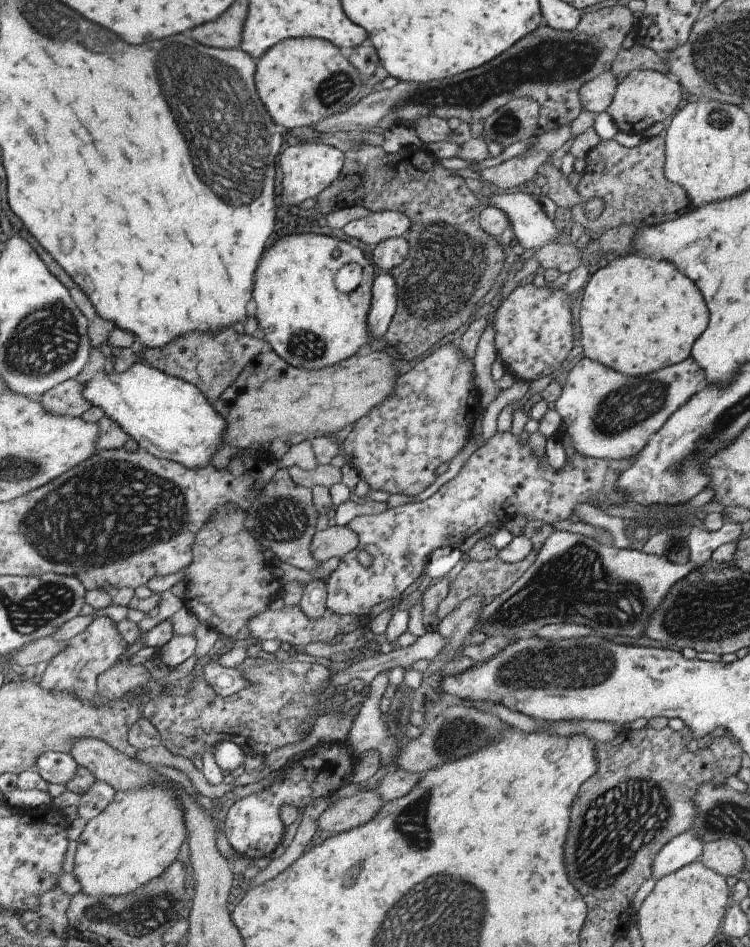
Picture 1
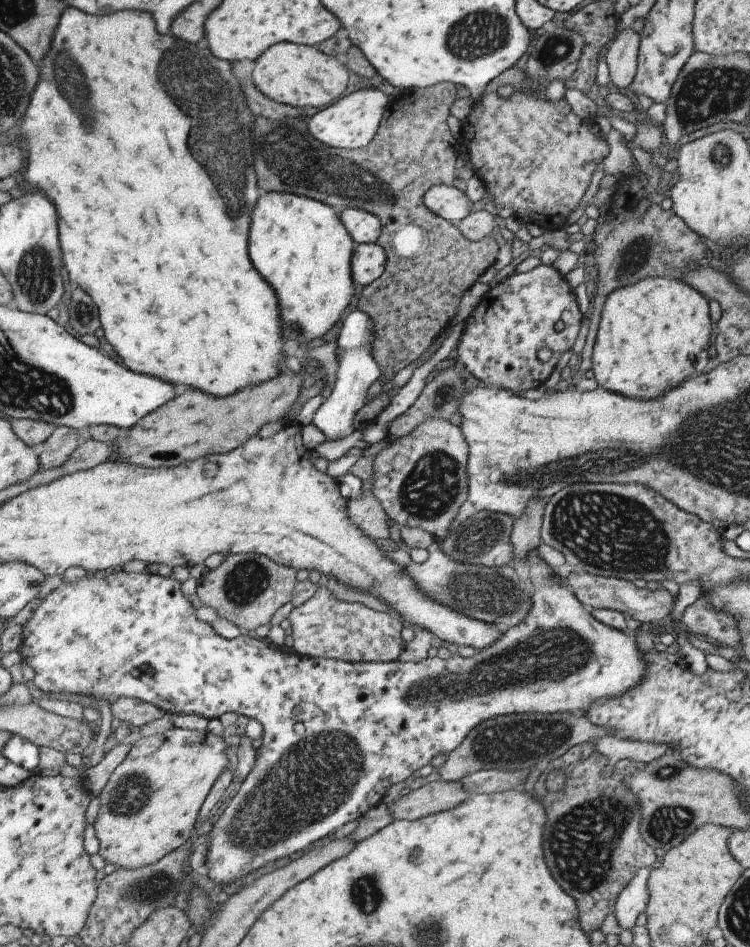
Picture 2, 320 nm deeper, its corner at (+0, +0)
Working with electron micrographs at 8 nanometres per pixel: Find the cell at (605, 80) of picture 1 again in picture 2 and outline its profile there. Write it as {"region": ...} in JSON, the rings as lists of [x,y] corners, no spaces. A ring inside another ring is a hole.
{"region":[[[632,29],[619,32],[605,54],[609,80],[616,88],[627,91],[636,73],[636,52],[640,36]]]}

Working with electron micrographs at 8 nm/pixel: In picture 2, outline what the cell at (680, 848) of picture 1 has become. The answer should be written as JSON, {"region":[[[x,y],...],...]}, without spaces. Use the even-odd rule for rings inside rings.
{"region":[[[641,867],[614,902],[613,914],[622,930],[630,930],[641,918],[646,907],[646,882],[651,868]]]}

